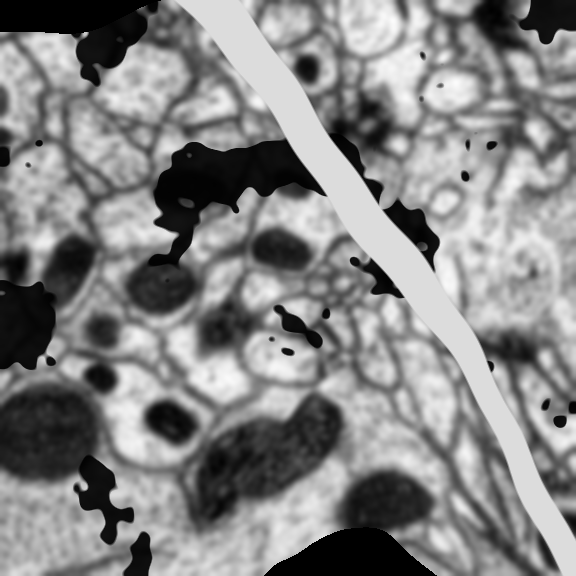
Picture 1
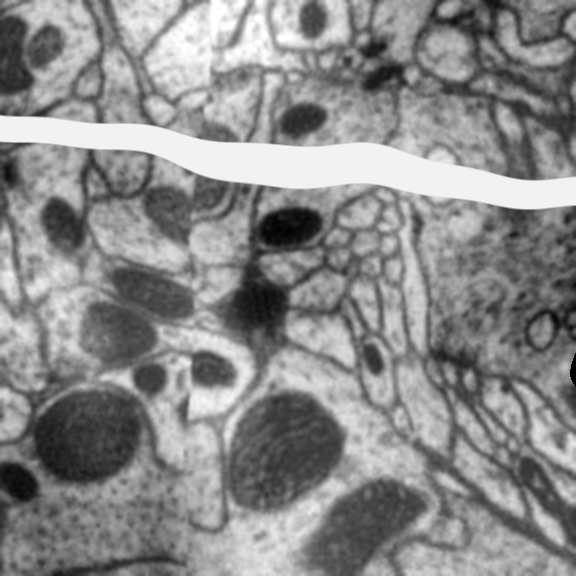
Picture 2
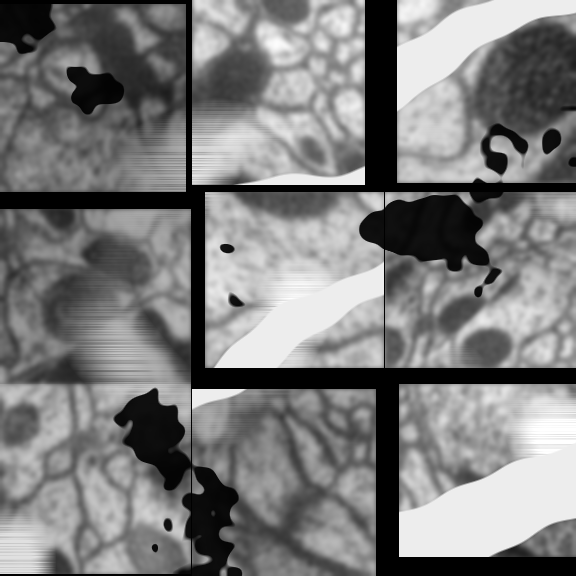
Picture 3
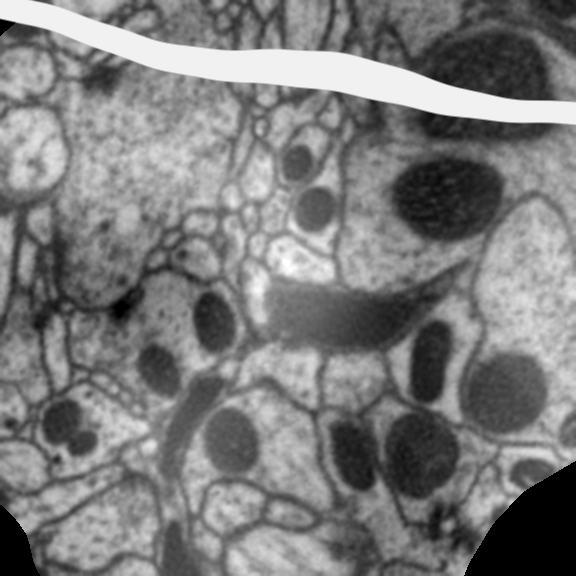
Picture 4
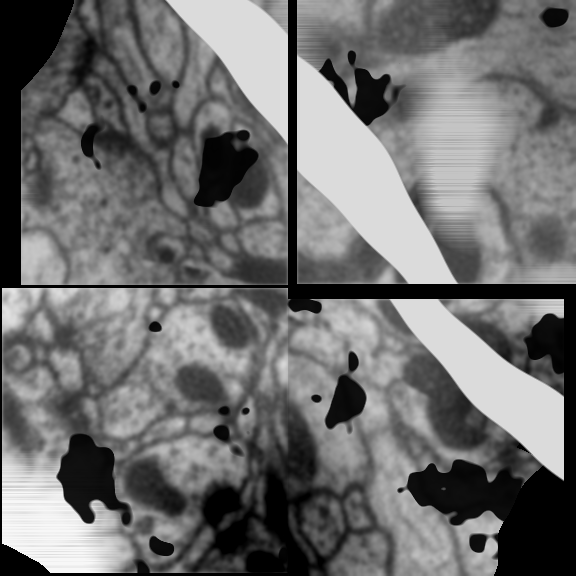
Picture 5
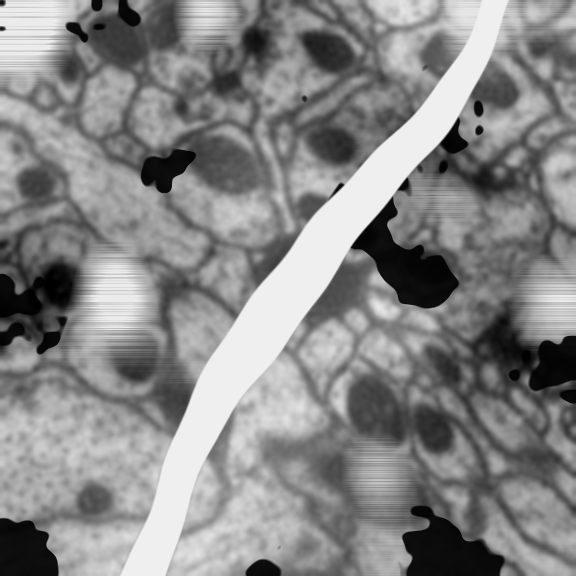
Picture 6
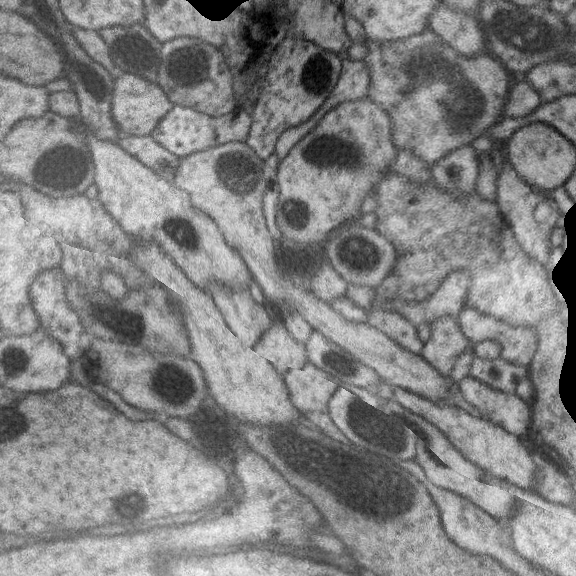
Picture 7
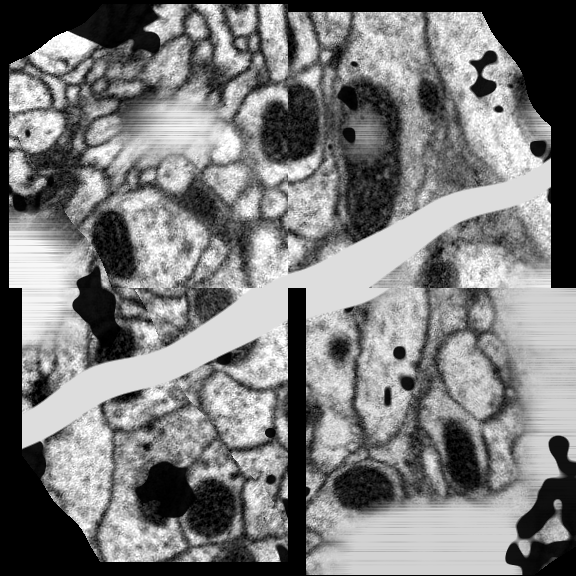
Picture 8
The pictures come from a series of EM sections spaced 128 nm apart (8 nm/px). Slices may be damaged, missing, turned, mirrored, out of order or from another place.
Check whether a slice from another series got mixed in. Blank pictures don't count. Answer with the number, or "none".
none

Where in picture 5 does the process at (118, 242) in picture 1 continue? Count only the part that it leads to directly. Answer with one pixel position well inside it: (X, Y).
(307, 423)

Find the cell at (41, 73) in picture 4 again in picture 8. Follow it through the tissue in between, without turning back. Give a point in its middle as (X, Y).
(16, 91)

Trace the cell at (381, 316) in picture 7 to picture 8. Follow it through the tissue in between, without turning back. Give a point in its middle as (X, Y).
(234, 94)

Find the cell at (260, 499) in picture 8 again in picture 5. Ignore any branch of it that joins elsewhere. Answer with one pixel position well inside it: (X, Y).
(359, 564)

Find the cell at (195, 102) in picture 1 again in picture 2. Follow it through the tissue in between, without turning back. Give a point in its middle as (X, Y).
(254, 44)

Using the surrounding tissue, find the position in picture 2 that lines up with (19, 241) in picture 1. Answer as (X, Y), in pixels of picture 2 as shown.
(1, 226)

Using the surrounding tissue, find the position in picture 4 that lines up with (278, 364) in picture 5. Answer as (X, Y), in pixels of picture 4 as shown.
(227, 370)

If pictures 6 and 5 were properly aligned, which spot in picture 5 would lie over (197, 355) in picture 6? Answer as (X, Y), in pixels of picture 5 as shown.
(355, 253)

